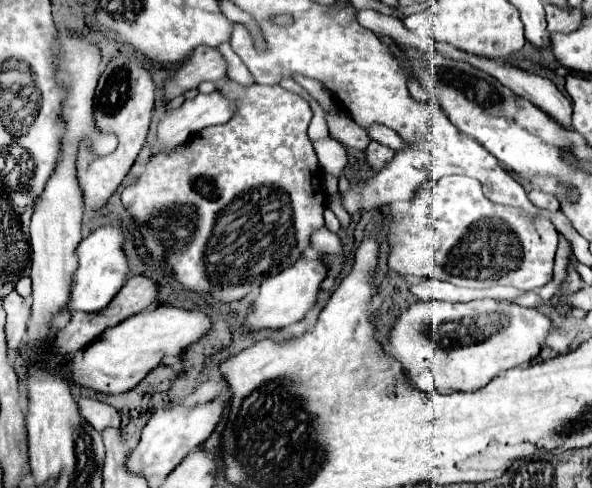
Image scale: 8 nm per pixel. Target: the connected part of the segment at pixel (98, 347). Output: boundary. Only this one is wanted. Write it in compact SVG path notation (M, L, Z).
M157 305L157 307L149 307L129 319L125 319L123 323L107 329L97 341L93 341L87 349L75 353L67 365L69 373L73 375L73 381L89 387L93 391L99 393L125 393L129 389L133 389L151 369L161 365L161 359L167 355L181 355L189 345L197 343L199 339L203 339L207 333L211 331L211 317L199 309L181 309L181 307L173 307L173 305Z

